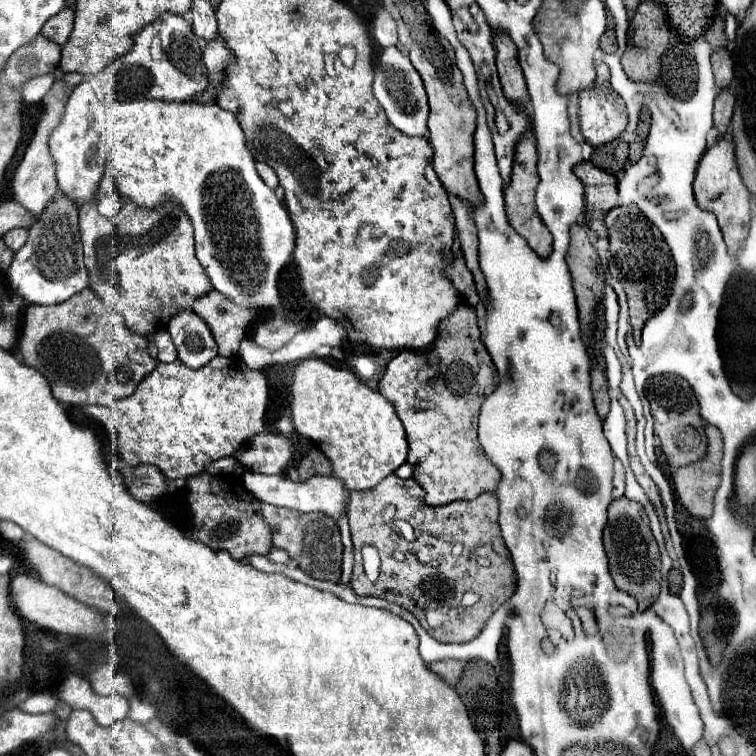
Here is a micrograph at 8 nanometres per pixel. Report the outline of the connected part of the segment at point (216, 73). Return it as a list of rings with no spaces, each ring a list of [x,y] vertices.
[[[217,37],[215,41],[209,41],[203,47],[203,61],[209,71],[209,91],[203,95],[197,95],[195,101],[215,101],[215,93],[223,83],[223,69],[231,59],[233,55],[225,51],[225,43],[221,37]]]

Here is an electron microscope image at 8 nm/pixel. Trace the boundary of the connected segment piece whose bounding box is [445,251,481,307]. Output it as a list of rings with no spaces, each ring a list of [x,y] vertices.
[[[459,251],[455,253],[455,261],[453,265],[445,271],[447,277],[453,281],[453,285],[459,289],[459,293],[463,295],[463,301],[471,307],[475,307],[477,303],[481,303],[481,297],[477,295],[477,289],[475,289],[475,283],[473,283],[473,277],[471,277],[471,271],[465,267],[465,261],[463,257],[459,255]]]

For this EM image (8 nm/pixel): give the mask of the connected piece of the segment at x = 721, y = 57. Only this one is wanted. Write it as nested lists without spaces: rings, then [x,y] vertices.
[[[715,51],[711,55],[711,65],[713,65],[713,75],[715,75],[715,85],[719,91],[729,89],[731,79],[733,79],[733,61],[729,57],[729,53],[723,51]]]

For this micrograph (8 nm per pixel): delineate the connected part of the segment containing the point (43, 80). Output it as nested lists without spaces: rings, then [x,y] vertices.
[[[53,75],[33,77],[33,79],[27,81],[25,87],[23,87],[23,99],[25,99],[27,103],[37,103],[37,99],[41,101],[43,95],[47,93],[47,89],[51,87],[51,83],[53,83]]]

